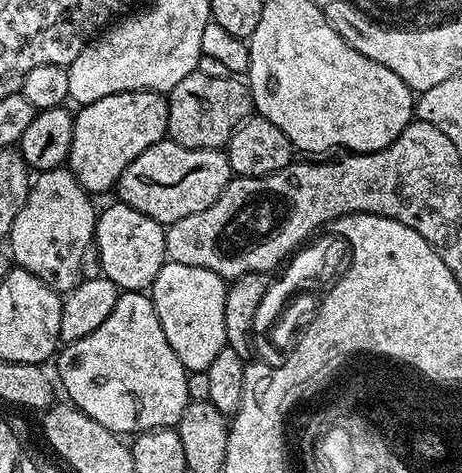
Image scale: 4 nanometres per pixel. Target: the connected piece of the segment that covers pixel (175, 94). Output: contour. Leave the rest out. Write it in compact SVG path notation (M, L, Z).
M197 72L186 76L186 80L169 90L166 97L167 137L195 150L224 150L236 129L254 114L252 92L247 81L236 76L206 76Z

